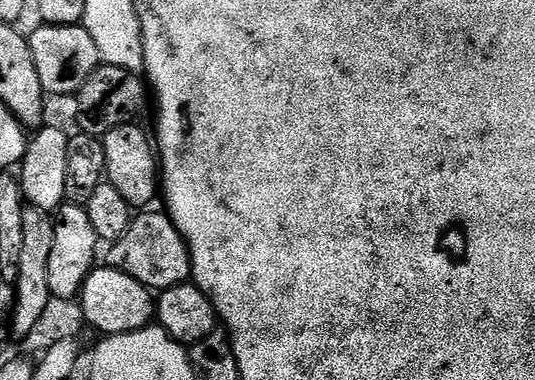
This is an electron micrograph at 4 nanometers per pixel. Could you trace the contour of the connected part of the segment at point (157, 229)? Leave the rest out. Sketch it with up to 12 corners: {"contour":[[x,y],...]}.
{"contour":[[138,213],[108,265],[150,292],[195,274],[168,213]]}

